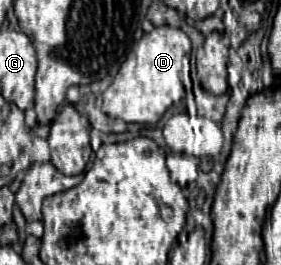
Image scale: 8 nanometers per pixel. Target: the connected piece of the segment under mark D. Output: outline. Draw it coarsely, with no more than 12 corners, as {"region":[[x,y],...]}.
{"region":[[144,34],[104,92],[102,110],[156,124],[193,93],[190,38]]}

